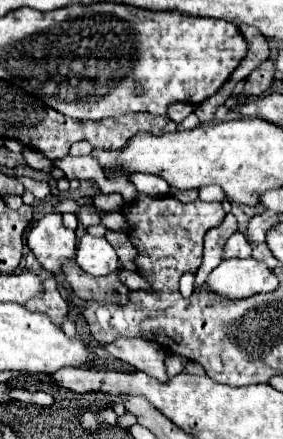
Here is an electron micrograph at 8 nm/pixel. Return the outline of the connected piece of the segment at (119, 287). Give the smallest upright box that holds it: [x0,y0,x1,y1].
[62,262,130,304]

